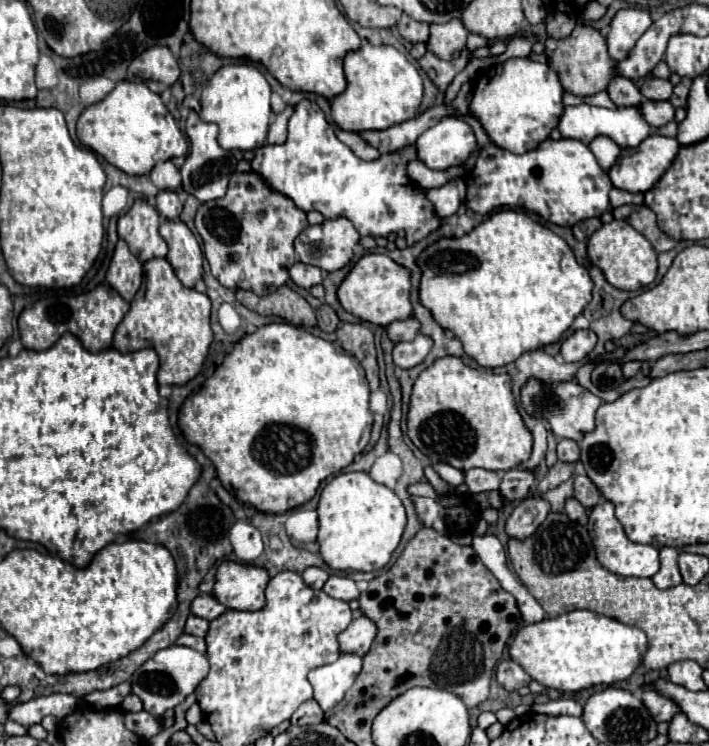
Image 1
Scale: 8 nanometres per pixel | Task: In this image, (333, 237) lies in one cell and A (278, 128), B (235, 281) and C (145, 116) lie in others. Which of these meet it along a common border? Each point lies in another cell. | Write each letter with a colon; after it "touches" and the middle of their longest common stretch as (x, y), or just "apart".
A: apart
B: touches (295, 239)
C: apart

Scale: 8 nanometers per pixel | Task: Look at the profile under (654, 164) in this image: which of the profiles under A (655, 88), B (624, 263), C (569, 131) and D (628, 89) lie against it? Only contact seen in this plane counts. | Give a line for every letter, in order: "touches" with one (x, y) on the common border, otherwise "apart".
A: apart
B: apart
C: touches (640, 142)
D: apart

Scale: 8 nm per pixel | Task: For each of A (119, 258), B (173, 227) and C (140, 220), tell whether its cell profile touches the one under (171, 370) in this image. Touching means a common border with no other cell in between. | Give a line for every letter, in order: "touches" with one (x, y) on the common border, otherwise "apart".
A: touches (142, 277)
B: touches (177, 276)
C: touches (153, 258)

